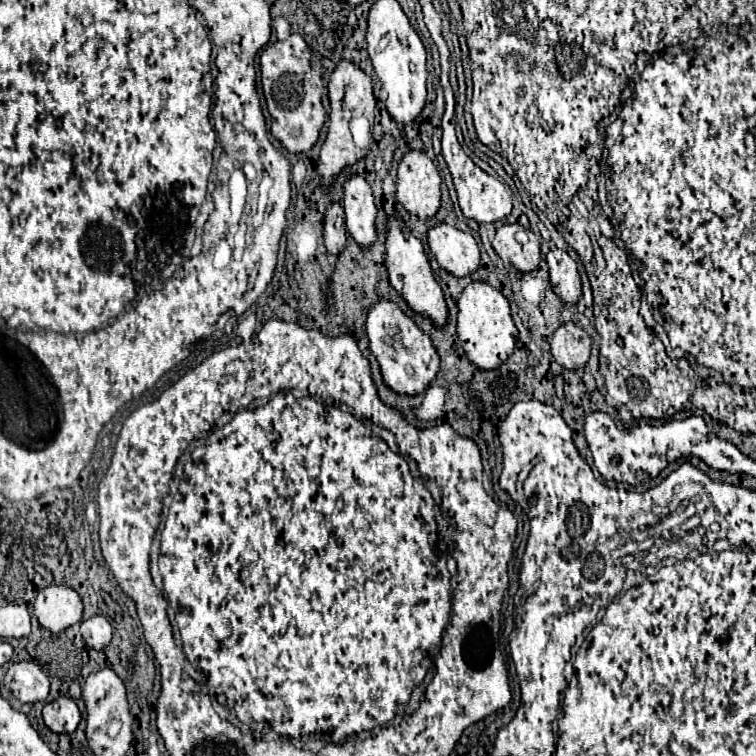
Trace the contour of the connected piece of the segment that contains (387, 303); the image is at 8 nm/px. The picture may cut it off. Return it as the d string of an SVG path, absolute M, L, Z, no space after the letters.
M378 300L370 306L368 310L368 320L366 320L366 332L370 340L370 350L376 356L382 378L384 382L398 394L418 394L428 388L428 384L434 380L438 366L440 366L440 356L430 340L418 324L402 312L402 308L392 302L392 300Z

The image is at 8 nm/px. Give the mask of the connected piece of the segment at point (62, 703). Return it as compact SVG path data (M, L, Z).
M62 696L46 704L42 716L44 724L56 734L72 734L80 724L80 710L76 706L76 700L70 696Z

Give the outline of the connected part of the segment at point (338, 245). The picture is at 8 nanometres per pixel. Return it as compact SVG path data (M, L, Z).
M332 202L324 214L324 244L330 254L340 254L346 246L346 222L340 202Z

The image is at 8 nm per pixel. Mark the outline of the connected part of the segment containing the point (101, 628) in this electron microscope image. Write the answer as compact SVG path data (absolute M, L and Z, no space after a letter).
M90 616L82 622L82 638L90 648L104 648L112 638L112 626L106 616Z

